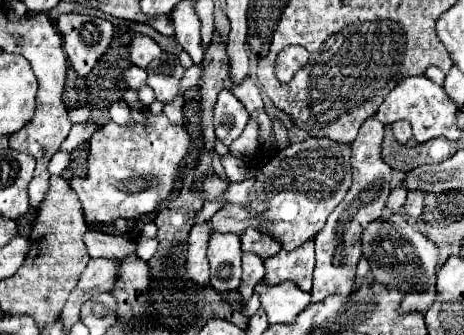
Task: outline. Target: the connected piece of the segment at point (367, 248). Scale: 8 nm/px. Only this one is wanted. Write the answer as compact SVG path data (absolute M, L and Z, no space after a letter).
M393 214L393 222L375 220L363 232L363 252L371 260L373 280L391 286L401 286L405 298L401 302L403 312L419 310L427 312L435 300L435 276L437 276L437 246L419 234L401 214Z

